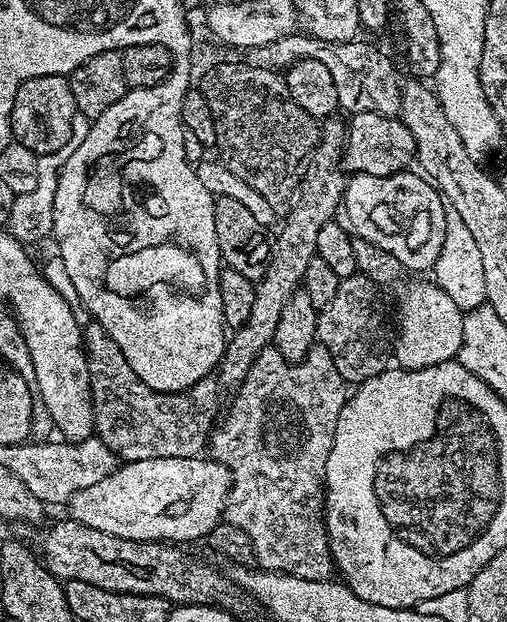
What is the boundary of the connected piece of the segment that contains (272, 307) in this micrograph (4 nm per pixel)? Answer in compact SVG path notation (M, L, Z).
M331 117L321 124L316 148L316 163L318 159L318 163L322 167L307 166L302 181L298 185L298 194L285 212L286 224L283 225L282 232L278 236L276 234L273 236L266 272L264 272L261 279L257 280L254 288L256 297L252 301L252 314L248 316L246 325L235 328L226 340L222 362L216 369L216 378L223 388L238 388L244 381L244 377L248 377L256 357L260 357L260 353L264 348L273 344L276 325L280 321L280 313L283 312L284 305L288 305L288 300L302 287L304 269L308 269L308 261L312 261L312 257L318 254L316 236L320 233L320 229L324 229L326 223L331 222L337 216L334 215L337 211L339 214L340 208L343 206L347 176L344 174L343 168L339 166L339 163L342 157L342 149L346 146L346 129L347 124L343 120L341 123L338 117Z

